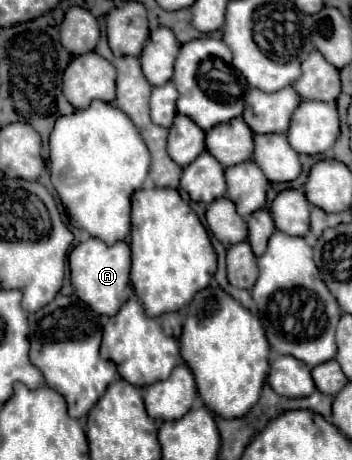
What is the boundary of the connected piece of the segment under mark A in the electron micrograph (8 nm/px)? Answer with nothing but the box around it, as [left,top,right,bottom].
[68,237,130,315]

